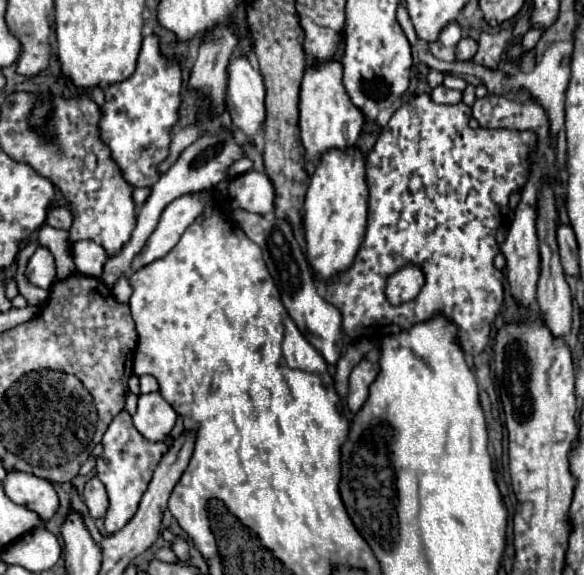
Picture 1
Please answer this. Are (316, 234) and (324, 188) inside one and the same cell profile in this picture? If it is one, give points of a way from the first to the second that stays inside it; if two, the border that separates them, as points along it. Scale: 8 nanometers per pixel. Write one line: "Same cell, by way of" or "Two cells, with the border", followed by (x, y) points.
Same cell, by way of (318, 211)

